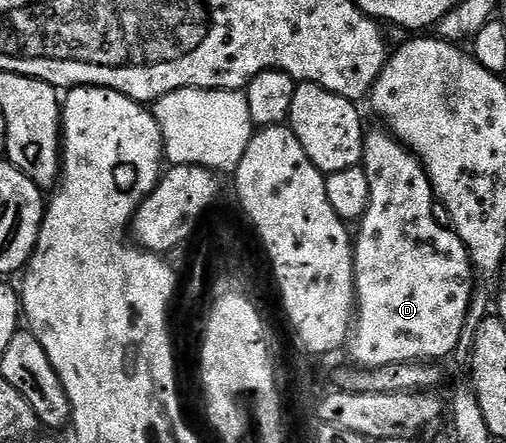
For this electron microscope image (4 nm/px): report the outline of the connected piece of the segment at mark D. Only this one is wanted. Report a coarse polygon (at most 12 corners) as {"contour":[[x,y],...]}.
{"contour":[[365,133],[355,365],[453,357],[476,273],[422,163]]}

